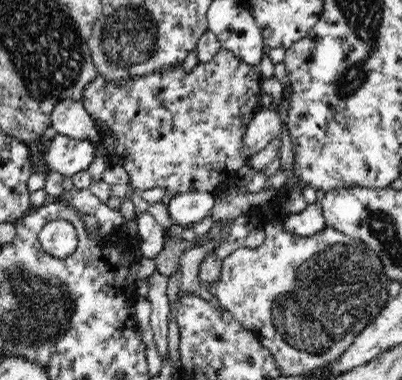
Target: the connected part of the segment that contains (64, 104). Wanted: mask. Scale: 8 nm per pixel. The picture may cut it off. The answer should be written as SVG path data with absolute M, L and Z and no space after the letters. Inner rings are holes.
M74 99L60 101L50 115L51 125L58 134L72 138L98 141L99 132L94 128L94 120L85 109L83 102Z

